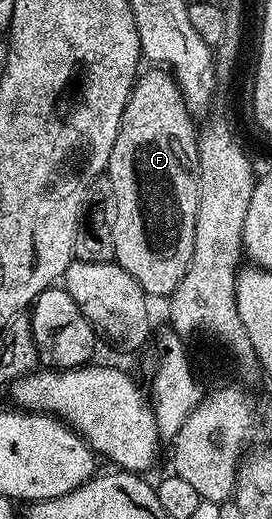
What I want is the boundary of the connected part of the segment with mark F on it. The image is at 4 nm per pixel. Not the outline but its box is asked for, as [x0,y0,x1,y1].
[105,68,199,299]

